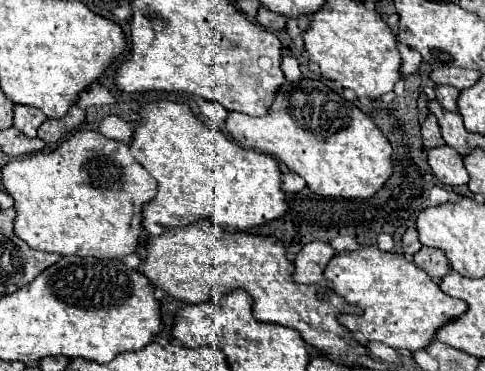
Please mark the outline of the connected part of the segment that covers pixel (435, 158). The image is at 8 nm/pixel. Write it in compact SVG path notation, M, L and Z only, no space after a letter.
M449 145L435 147L429 151L429 165L435 177L445 185L465 185L469 181L469 173L463 165L463 157Z

